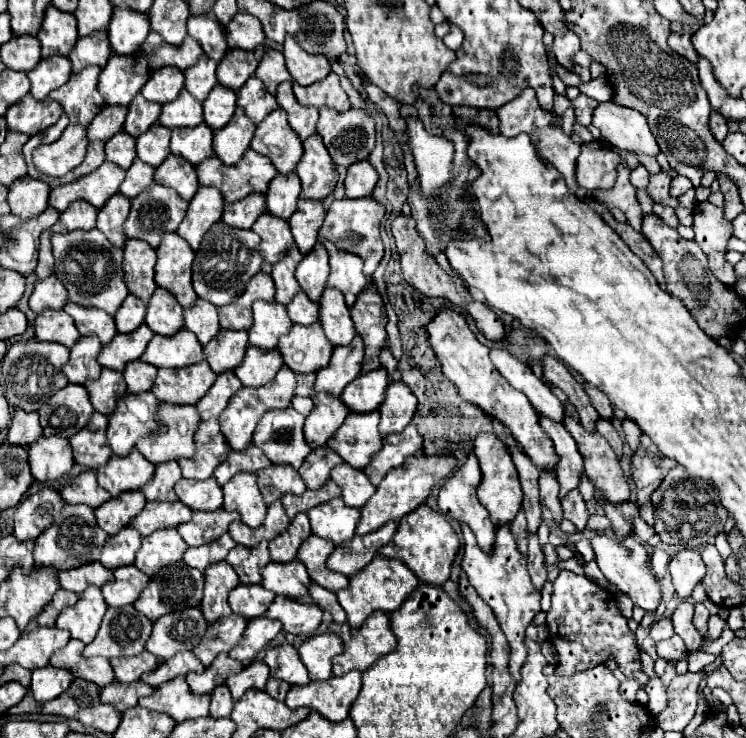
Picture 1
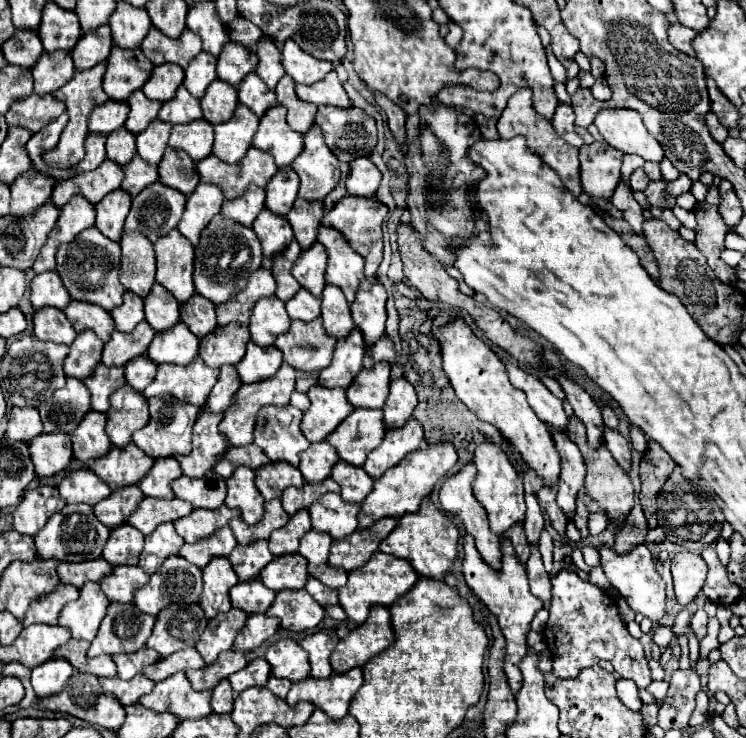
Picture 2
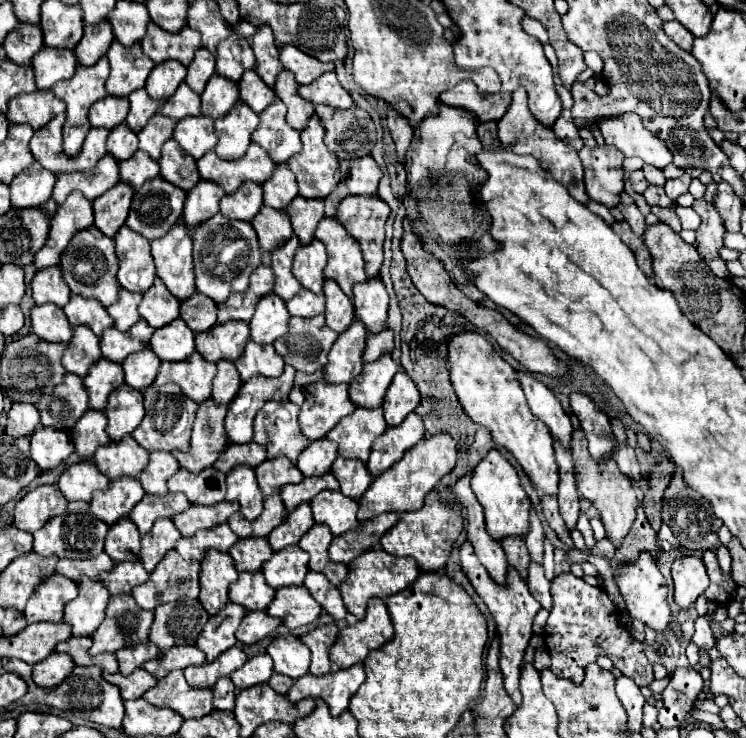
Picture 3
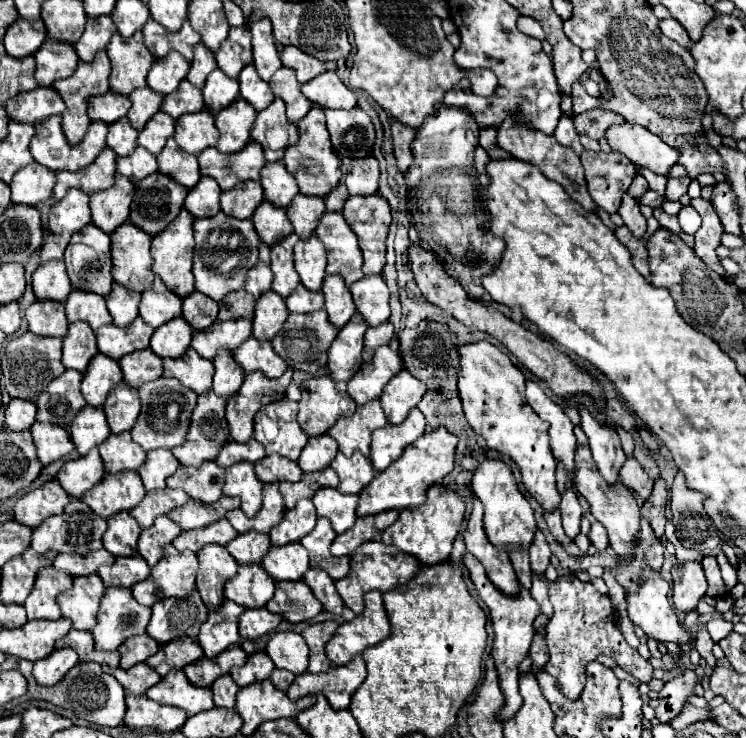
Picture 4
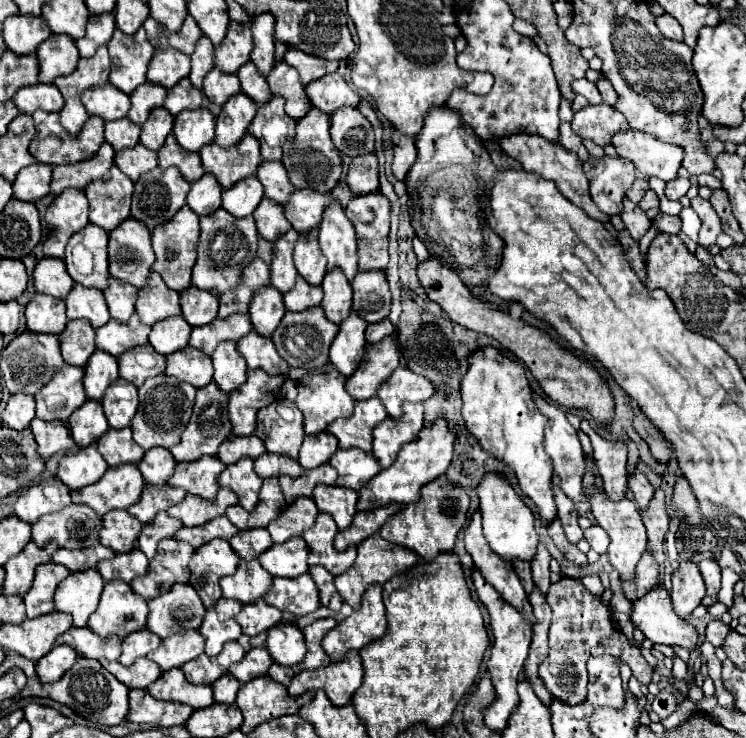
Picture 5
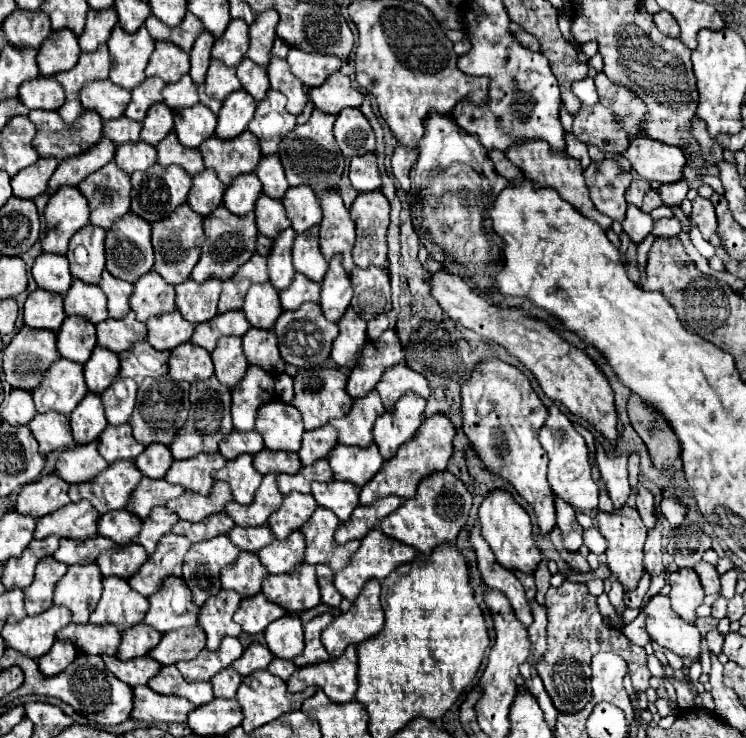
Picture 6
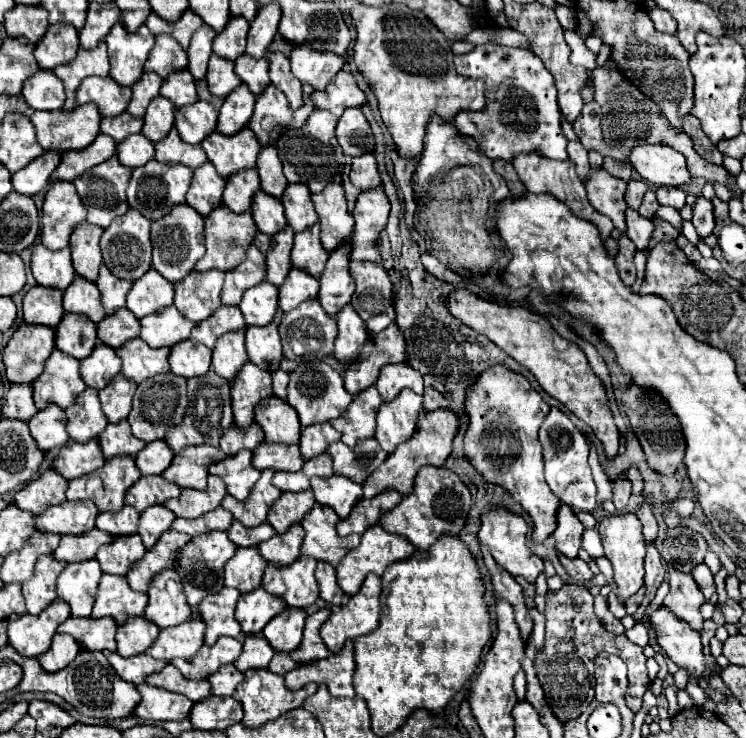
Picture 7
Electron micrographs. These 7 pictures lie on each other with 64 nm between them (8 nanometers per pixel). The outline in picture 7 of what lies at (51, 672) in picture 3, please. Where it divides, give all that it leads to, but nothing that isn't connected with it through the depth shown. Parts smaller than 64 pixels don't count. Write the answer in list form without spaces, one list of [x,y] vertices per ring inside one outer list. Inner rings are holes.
[[[56,634],[48,652],[38,656],[38,662],[44,670],[56,672],[56,670],[66,668],[76,658],[78,652],[80,652],[80,644],[76,640],[72,640],[72,636]]]

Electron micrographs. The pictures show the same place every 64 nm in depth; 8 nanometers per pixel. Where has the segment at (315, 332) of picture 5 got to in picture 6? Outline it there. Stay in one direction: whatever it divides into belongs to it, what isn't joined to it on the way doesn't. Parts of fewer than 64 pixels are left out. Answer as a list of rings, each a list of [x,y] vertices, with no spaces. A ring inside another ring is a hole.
[[[306,302],[298,310],[292,310],[292,312],[282,312],[274,324],[274,330],[278,336],[282,358],[300,368],[324,364],[330,358],[332,342],[338,336],[338,324],[326,320],[320,304],[314,304],[314,302]]]

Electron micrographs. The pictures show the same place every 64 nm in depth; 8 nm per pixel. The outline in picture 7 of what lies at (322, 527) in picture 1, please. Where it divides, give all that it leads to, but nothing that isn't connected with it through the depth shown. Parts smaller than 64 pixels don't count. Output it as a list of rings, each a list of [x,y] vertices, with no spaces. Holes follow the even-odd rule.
[[[330,476],[330,478],[312,478],[312,490],[316,500],[328,504],[340,518],[348,516],[348,512],[362,500],[362,486],[344,478],[344,476]]]

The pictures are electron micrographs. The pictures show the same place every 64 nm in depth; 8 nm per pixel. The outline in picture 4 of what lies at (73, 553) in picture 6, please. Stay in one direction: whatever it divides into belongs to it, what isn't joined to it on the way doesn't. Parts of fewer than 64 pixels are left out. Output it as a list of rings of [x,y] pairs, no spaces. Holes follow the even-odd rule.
[[[106,548],[90,552],[88,556],[72,556],[72,554],[60,552],[54,560],[54,566],[68,570],[72,576],[88,576],[88,574],[96,572],[96,568],[100,564],[112,564],[112,560],[114,560],[114,556]]]

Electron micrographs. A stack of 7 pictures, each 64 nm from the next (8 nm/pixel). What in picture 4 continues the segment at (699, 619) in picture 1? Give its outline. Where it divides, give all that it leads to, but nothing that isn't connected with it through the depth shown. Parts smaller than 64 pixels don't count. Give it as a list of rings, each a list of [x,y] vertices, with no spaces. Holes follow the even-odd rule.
[[[700,626],[700,628],[698,628],[694,646],[696,646],[696,650],[700,652],[700,656],[706,660],[706,664],[708,664],[710,668],[716,668],[716,662],[718,662],[718,660],[716,660],[714,654],[712,654],[712,646],[714,646],[714,642],[712,642],[712,638],[708,636],[706,626]]]

